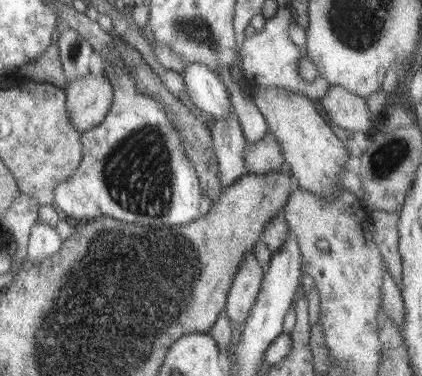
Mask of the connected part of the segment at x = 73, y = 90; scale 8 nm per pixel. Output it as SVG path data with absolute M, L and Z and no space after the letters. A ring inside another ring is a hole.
M104 74L80 77L69 83L65 93L70 122L81 132L100 126L112 107L113 88Z

